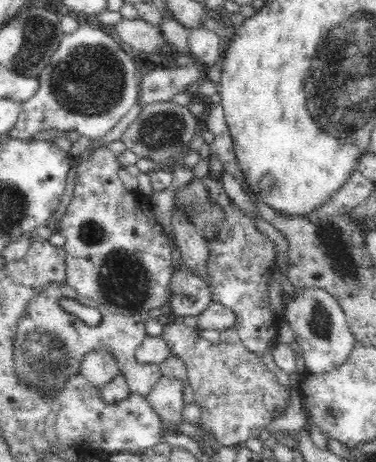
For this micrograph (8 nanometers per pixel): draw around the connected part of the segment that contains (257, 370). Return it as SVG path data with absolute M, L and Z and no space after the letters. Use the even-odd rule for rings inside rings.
M170 319L163 320L161 336L172 350L172 355L180 357L187 363L187 375L195 393L194 404L200 406L202 410L199 424L208 427L222 446L239 445L248 439L257 438L275 419L276 409L286 410L288 407L289 391L278 384L276 376L262 362L262 357L250 353L242 342L239 341L235 345L226 345L221 341L212 344L200 336L200 331L196 327L189 327L184 321L174 322Z

